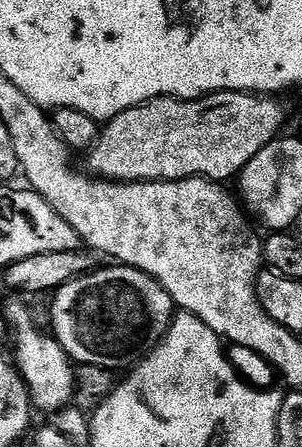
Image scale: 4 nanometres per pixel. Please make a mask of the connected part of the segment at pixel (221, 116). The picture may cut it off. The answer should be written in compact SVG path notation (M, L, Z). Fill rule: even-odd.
M209 93L193 101L157 97L125 109L105 122L84 160L90 164L89 172L93 176L107 181L183 181L189 177L205 177L208 181L226 183L229 177L230 180L237 178L242 168L283 132L286 109L278 101L281 100L277 96L260 93Z

